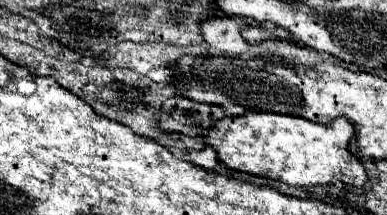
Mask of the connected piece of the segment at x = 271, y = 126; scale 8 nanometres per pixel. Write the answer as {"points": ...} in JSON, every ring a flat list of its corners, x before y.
{"points":[[247,112,243,116,225,116,217,120,205,136,205,144,217,152,221,164,235,172,279,180,297,188,333,182,363,186,367,182,363,164,347,150,353,132,353,124,343,118,331,124,317,124,297,116]]}

